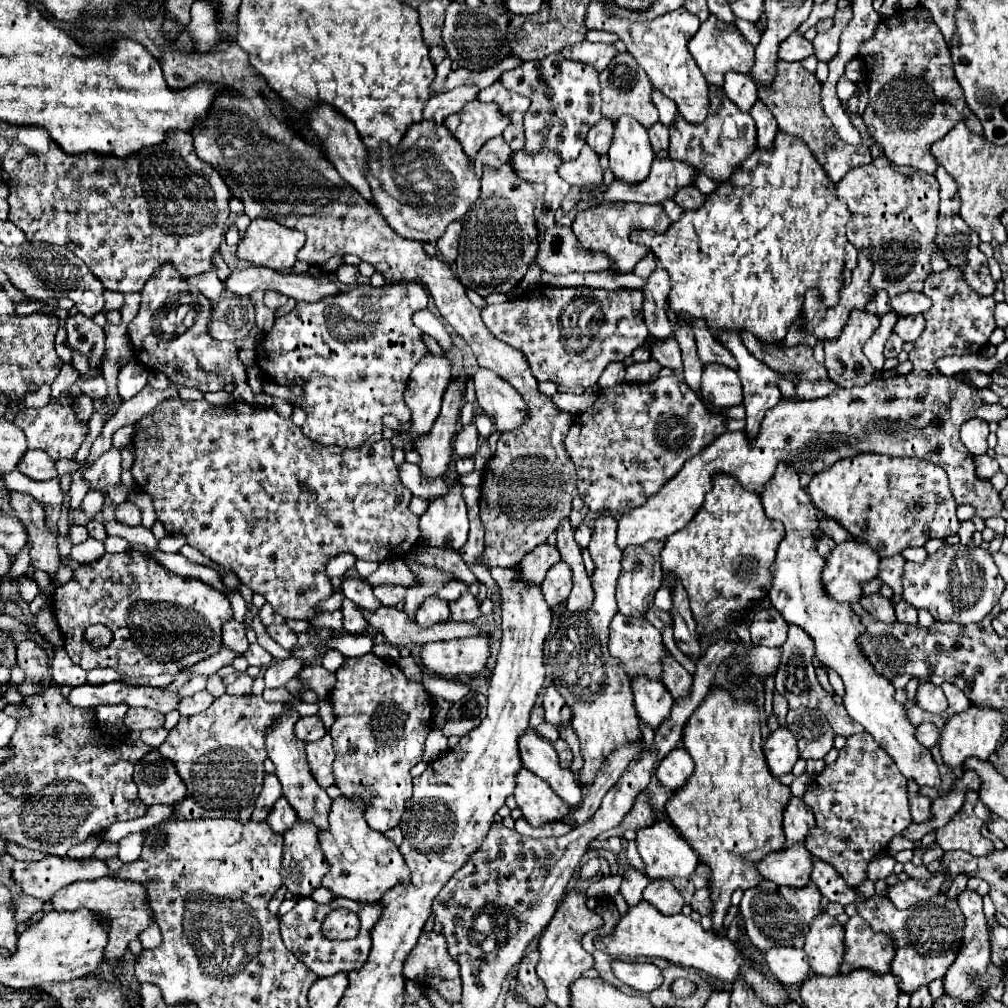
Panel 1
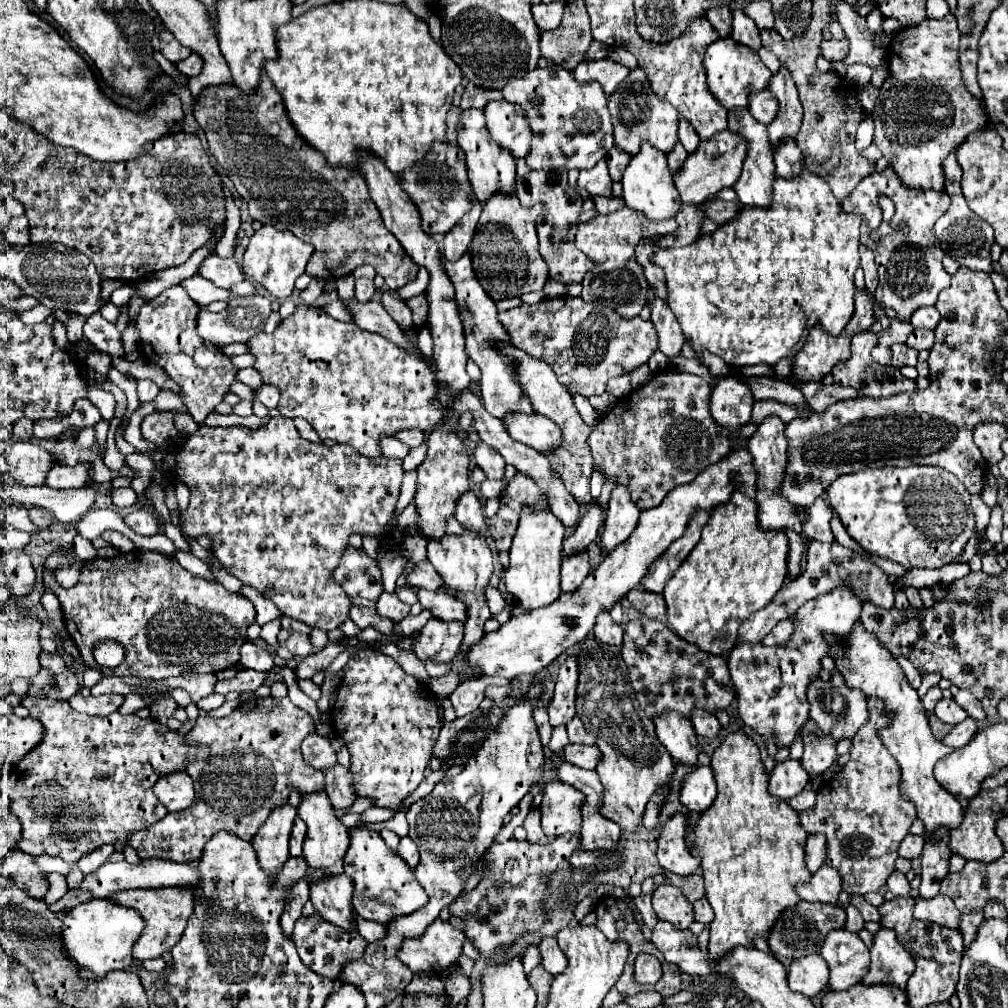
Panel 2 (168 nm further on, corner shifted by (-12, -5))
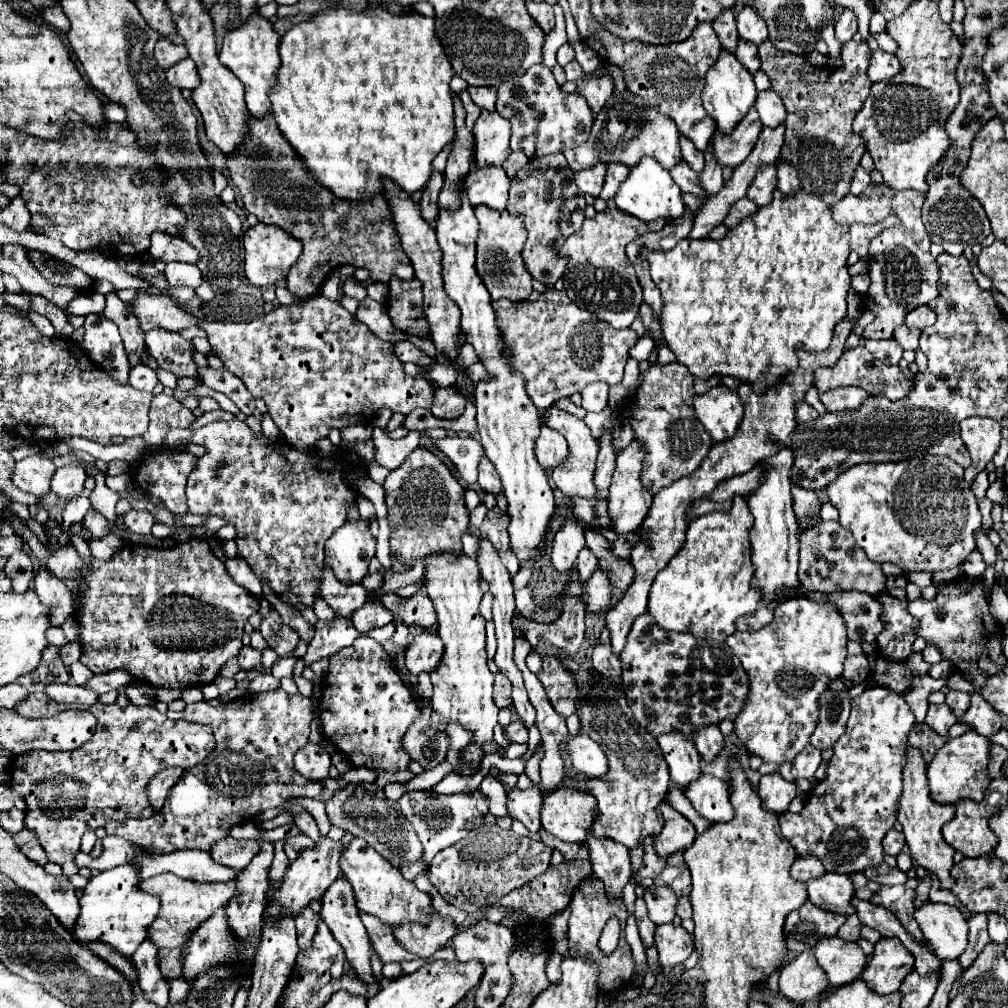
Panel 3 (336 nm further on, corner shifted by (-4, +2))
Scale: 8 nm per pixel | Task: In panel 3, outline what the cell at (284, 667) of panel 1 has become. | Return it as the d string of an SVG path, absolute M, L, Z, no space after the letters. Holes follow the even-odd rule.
M336 617L330 623L328 621L318 621L316 623L316 635L308 643L308 651L302 657L302 661L306 665L312 665L314 661L318 661L322 657L334 655L342 647L350 647L354 643L354 639L358 639L358 637L360 637L360 633L350 623L350 619Z

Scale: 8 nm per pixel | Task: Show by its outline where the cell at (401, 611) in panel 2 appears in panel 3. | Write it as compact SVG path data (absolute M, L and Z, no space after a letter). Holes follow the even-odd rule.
M370 599L368 603L364 603L352 617L352 625L356 625L356 629L360 633L366 633L374 627L384 627L388 623L392 623L392 611L388 611L384 605L380 605L378 601Z

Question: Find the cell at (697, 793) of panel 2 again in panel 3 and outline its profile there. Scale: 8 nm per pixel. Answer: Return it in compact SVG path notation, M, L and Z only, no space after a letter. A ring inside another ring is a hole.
M700 775L700 781L692 781L692 785L684 789L684 795L708 821L730 821L734 815L728 799L728 783L718 777Z

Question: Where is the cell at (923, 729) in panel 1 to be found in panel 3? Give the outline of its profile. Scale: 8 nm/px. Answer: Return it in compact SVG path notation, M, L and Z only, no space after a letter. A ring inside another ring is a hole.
M976 693L976 695L972 695L972 705L970 705L970 709L964 713L964 717L960 719L960 723L970 725L972 731L976 731L978 735L992 737L994 733L1000 731L1002 719L1000 719L1000 713L996 713L996 711L980 697L980 693Z

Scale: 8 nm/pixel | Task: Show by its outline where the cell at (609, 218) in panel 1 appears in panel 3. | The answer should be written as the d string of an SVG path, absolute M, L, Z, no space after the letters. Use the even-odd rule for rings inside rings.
M606 209L596 213L594 219L586 219L582 229L572 233L560 247L560 255L570 257L570 263L564 271L564 289L572 301L584 305L588 311L598 315L602 321L608 321L616 329L630 327L638 307L642 303L642 287L630 265L624 247L638 237L642 231L660 231L666 225L664 219L652 223L642 223L638 217L632 217L620 209Z

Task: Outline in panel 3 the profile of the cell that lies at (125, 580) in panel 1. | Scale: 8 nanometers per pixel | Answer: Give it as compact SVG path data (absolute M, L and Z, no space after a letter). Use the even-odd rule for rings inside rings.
M34 535L26 543L38 563L46 567L54 577L72 579L78 583L80 593L74 599L74 617L80 627L80 661L92 673L124 669L144 683L170 689L186 689L212 683L220 667L238 655L242 647L244 623L260 607L252 593L230 579L224 563L212 553L208 541L198 537L190 539L188 543L178 543L172 549L124 545L108 561L94 557L84 561L72 545L48 551Z

